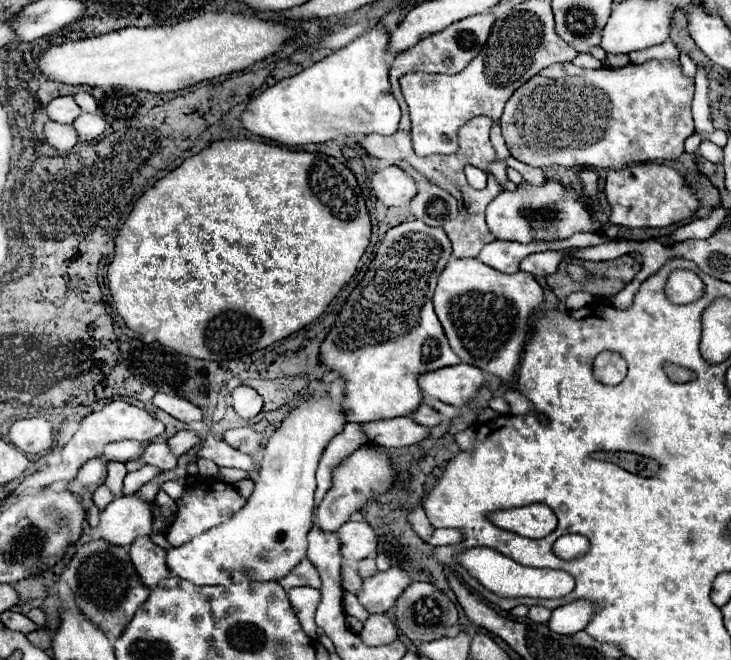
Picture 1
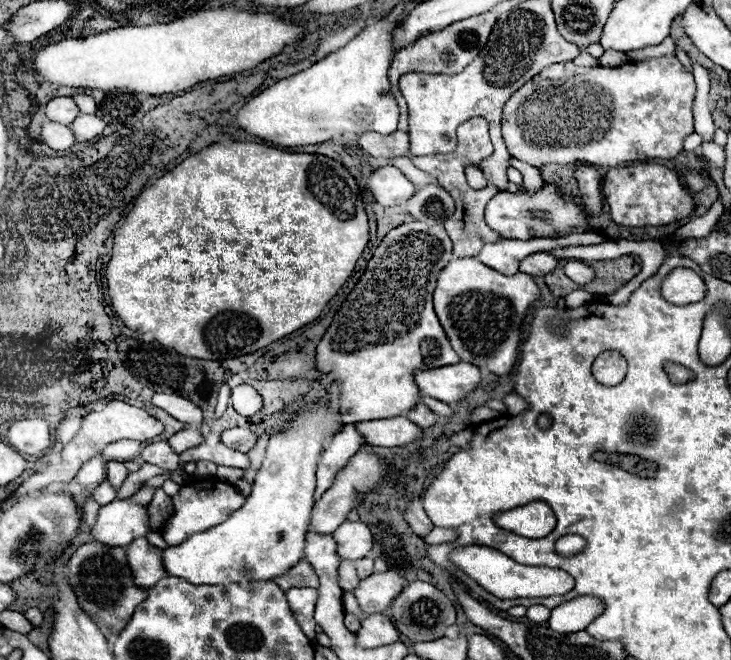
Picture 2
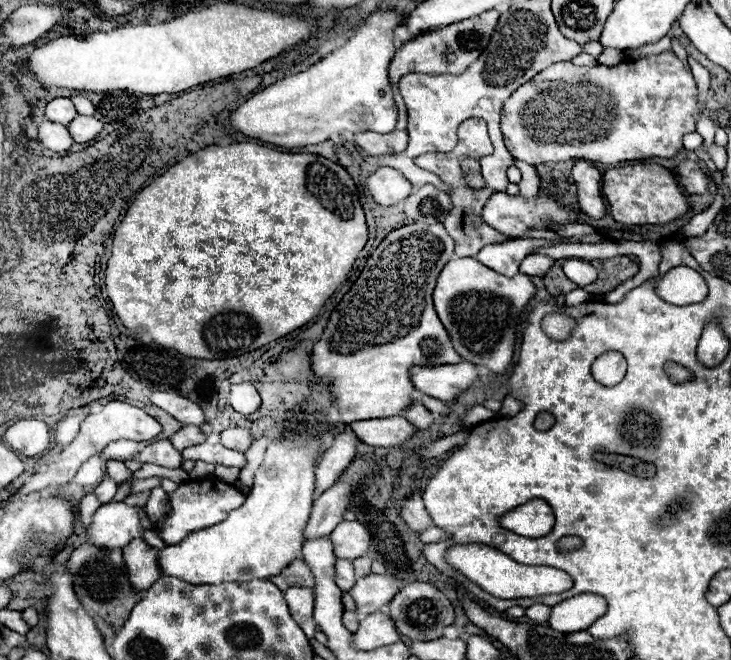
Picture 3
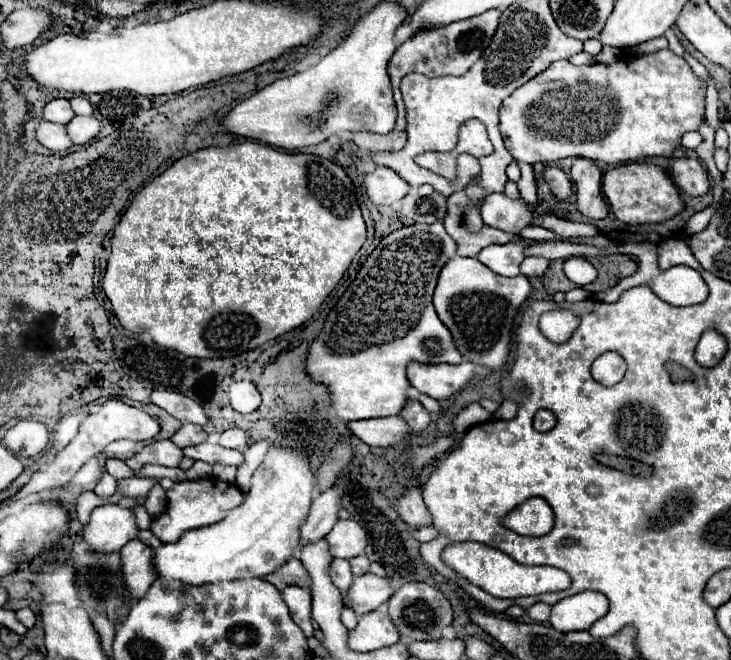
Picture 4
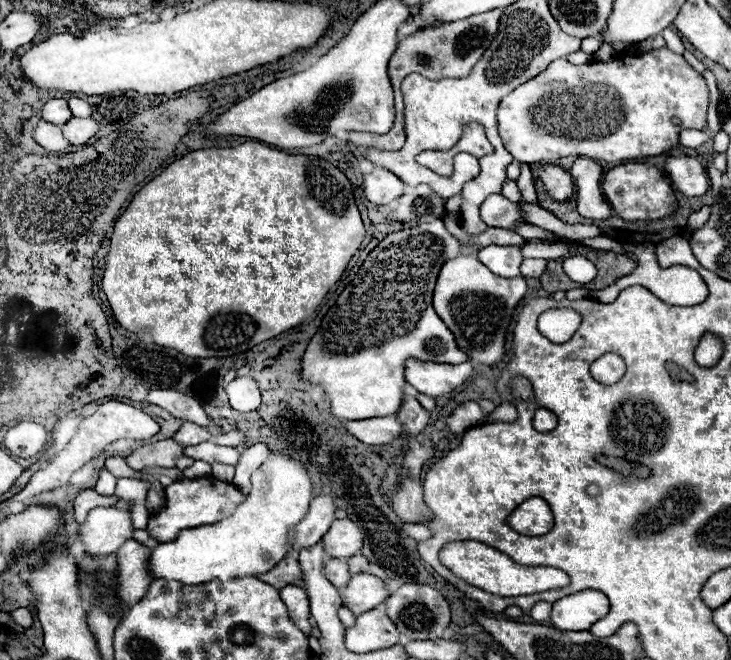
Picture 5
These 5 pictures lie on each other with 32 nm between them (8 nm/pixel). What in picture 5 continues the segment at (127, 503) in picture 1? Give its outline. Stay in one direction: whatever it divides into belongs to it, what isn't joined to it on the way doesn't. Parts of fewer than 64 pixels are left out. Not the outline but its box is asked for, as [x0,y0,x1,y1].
[80,506,134,556]

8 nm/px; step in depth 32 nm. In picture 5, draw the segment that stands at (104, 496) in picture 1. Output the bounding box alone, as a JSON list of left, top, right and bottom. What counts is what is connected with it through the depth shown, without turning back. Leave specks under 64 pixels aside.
[94,470,116,496]

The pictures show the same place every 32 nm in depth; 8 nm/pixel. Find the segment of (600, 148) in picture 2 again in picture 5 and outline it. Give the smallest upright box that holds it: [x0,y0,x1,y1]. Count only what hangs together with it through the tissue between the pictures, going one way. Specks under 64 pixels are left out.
[498,48,708,164]

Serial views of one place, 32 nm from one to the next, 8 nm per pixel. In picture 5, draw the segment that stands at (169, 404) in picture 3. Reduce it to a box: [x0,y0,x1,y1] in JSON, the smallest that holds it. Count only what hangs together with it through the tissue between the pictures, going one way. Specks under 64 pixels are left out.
[148,390,210,426]

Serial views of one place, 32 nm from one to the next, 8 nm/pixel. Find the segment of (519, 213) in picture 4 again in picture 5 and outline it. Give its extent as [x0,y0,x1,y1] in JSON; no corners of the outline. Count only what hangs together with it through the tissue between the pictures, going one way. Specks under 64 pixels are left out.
[480,194,528,230]

